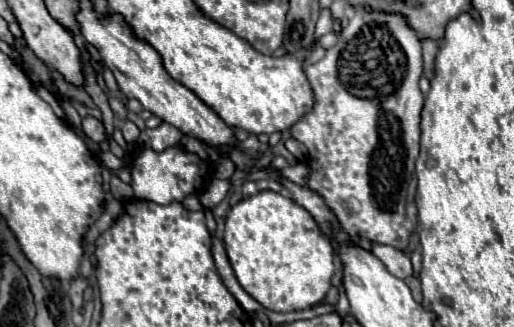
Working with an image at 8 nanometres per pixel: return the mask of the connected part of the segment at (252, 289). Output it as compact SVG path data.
M263 190L235 204L225 220L225 250L239 284L267 310L307 310L323 302L335 272L335 252L315 218L291 198Z

